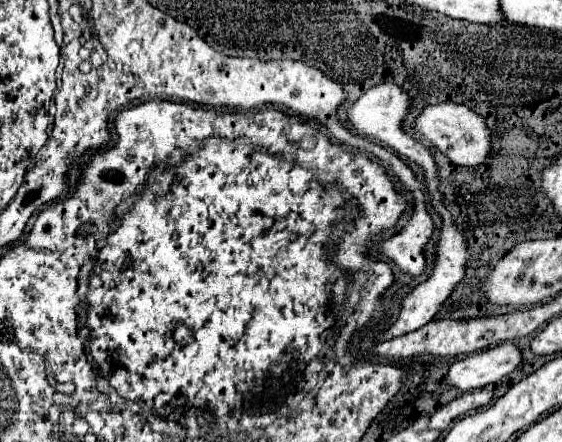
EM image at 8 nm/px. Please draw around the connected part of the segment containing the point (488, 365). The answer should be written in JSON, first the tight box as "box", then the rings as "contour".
{"box":[444,343,522,393],"contour":[[[500,343],[492,349],[468,355],[452,363],[448,375],[444,377],[444,383],[458,389],[460,393],[476,391],[486,385],[498,383],[502,377],[512,373],[518,367],[520,359],[522,355],[516,345]]]}

